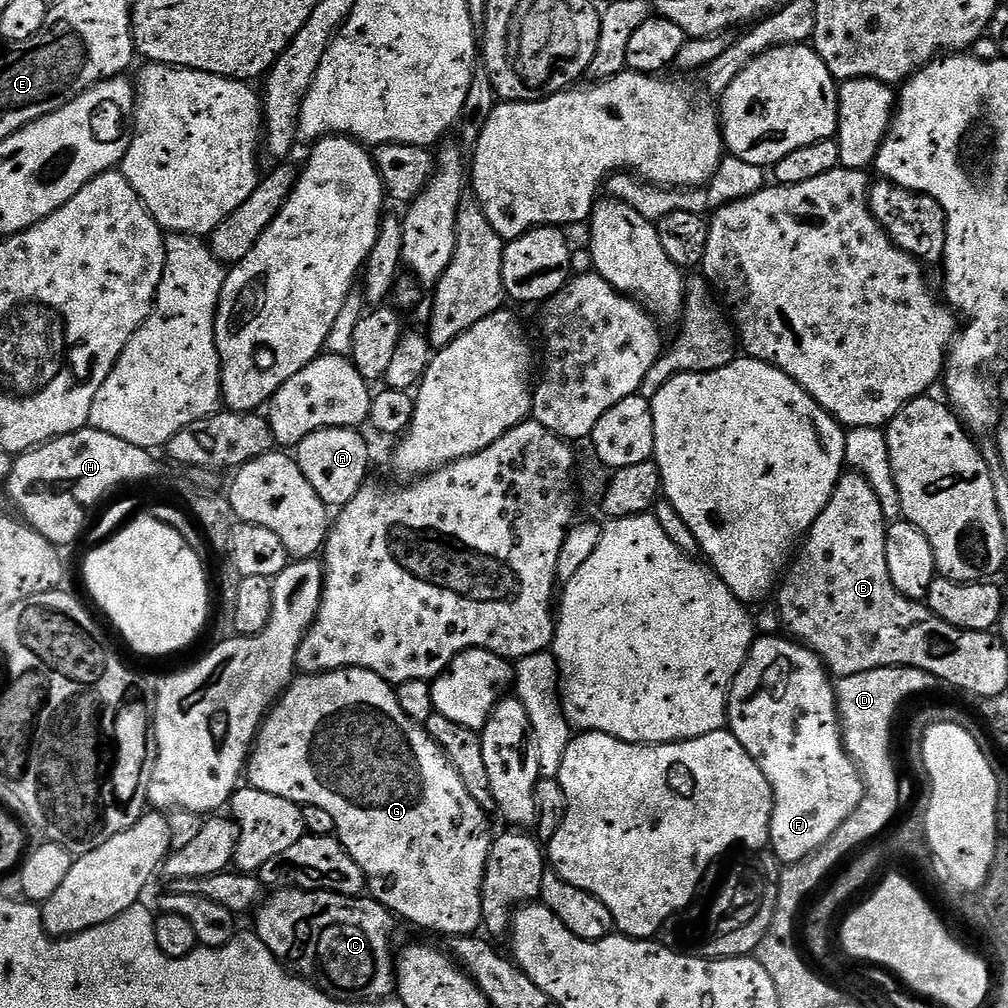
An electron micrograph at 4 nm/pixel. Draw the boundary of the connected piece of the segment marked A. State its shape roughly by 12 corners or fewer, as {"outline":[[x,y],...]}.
{"outline":[[322,428],[294,449],[318,498],[348,504],[369,479],[355,428]]}

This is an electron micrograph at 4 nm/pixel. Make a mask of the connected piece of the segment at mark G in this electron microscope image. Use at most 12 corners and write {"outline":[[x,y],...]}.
{"outline":[[304,674],[249,785],[322,806],[371,899],[482,928],[485,809],[396,690]]}

